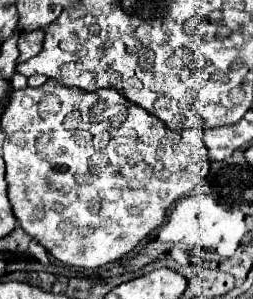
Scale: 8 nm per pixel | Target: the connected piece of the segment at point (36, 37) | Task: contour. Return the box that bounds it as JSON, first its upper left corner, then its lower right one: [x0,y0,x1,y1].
[17,31,43,63]

